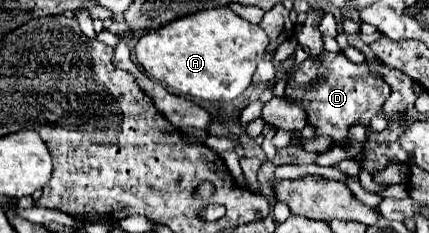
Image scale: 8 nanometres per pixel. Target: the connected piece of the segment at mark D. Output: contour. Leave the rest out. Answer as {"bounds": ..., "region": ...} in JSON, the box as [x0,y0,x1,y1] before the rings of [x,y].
{"bounds":[285,51,391,143],"region":[[[325,51],[321,65],[315,65],[309,59],[301,63],[289,81],[285,95],[287,99],[301,103],[307,113],[307,123],[317,127],[315,135],[331,135],[335,143],[343,143],[349,127],[359,123],[369,127],[369,119],[381,113],[381,105],[391,95],[391,89],[377,73],[369,71],[367,63],[357,65],[342,57],[342,52]]]}

